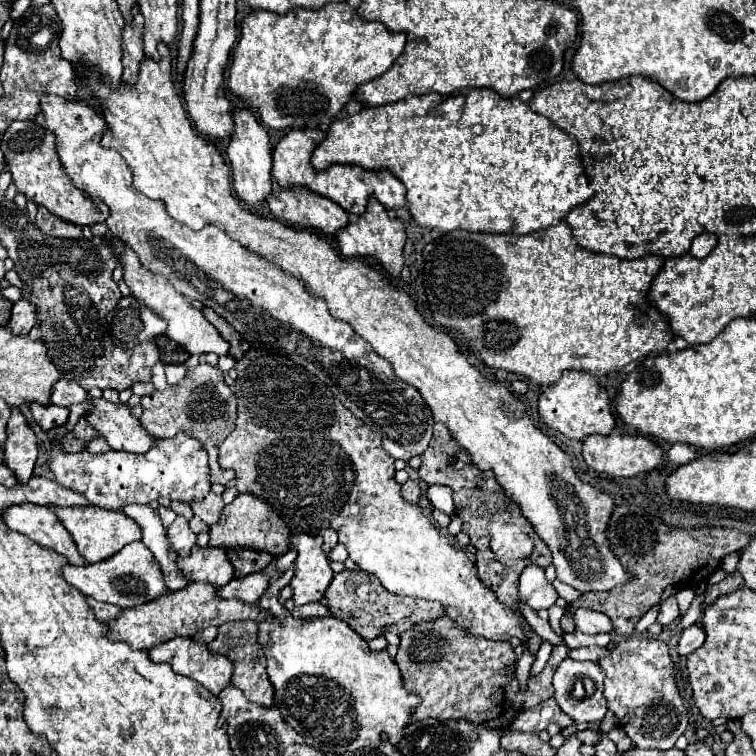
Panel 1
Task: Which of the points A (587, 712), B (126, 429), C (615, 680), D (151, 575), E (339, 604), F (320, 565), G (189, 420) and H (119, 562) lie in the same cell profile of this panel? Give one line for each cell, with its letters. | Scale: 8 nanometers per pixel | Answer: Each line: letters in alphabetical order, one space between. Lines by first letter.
A
B
C
D H
E
F
G

